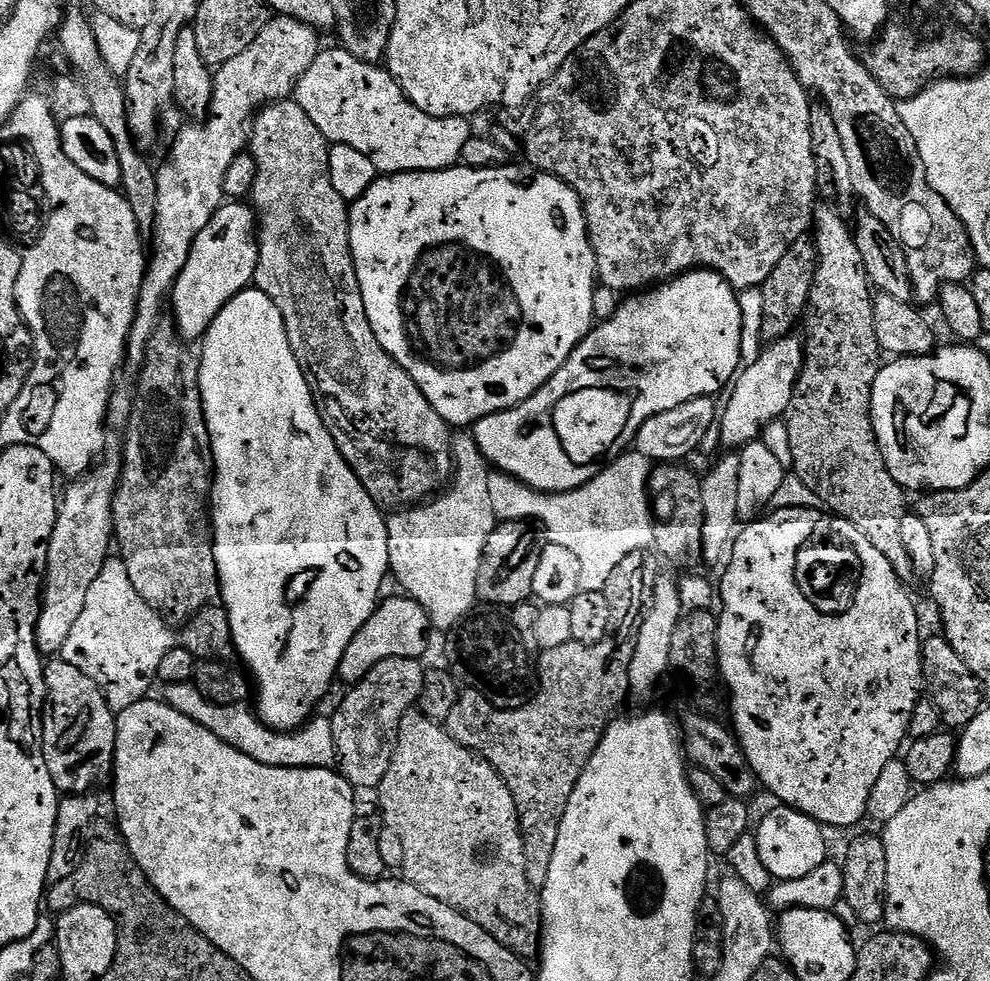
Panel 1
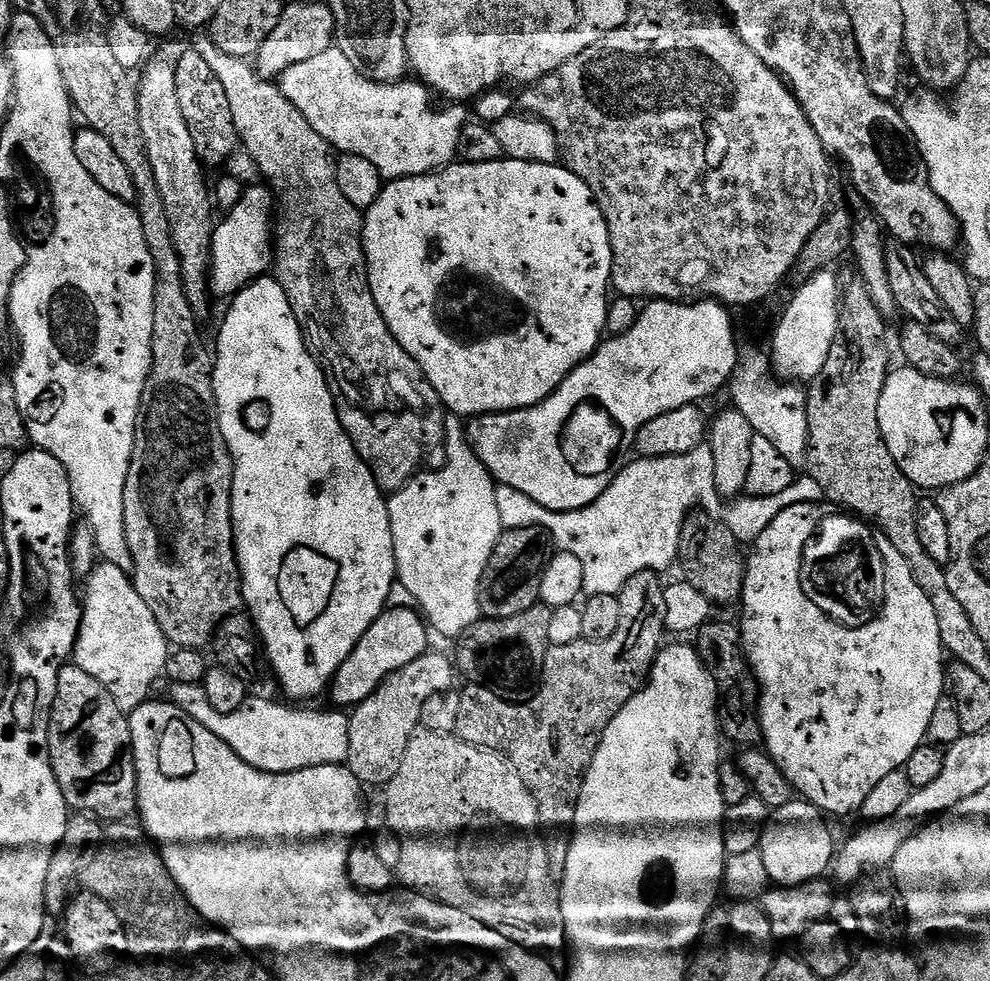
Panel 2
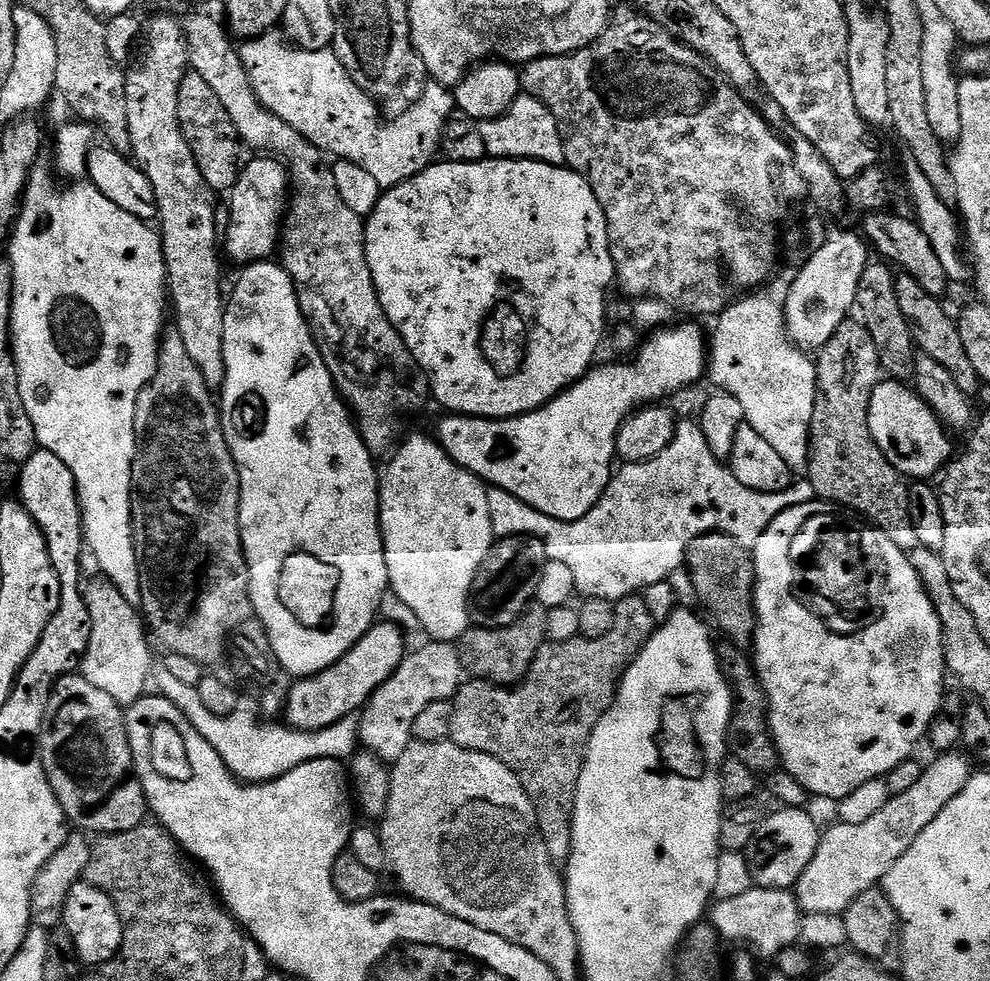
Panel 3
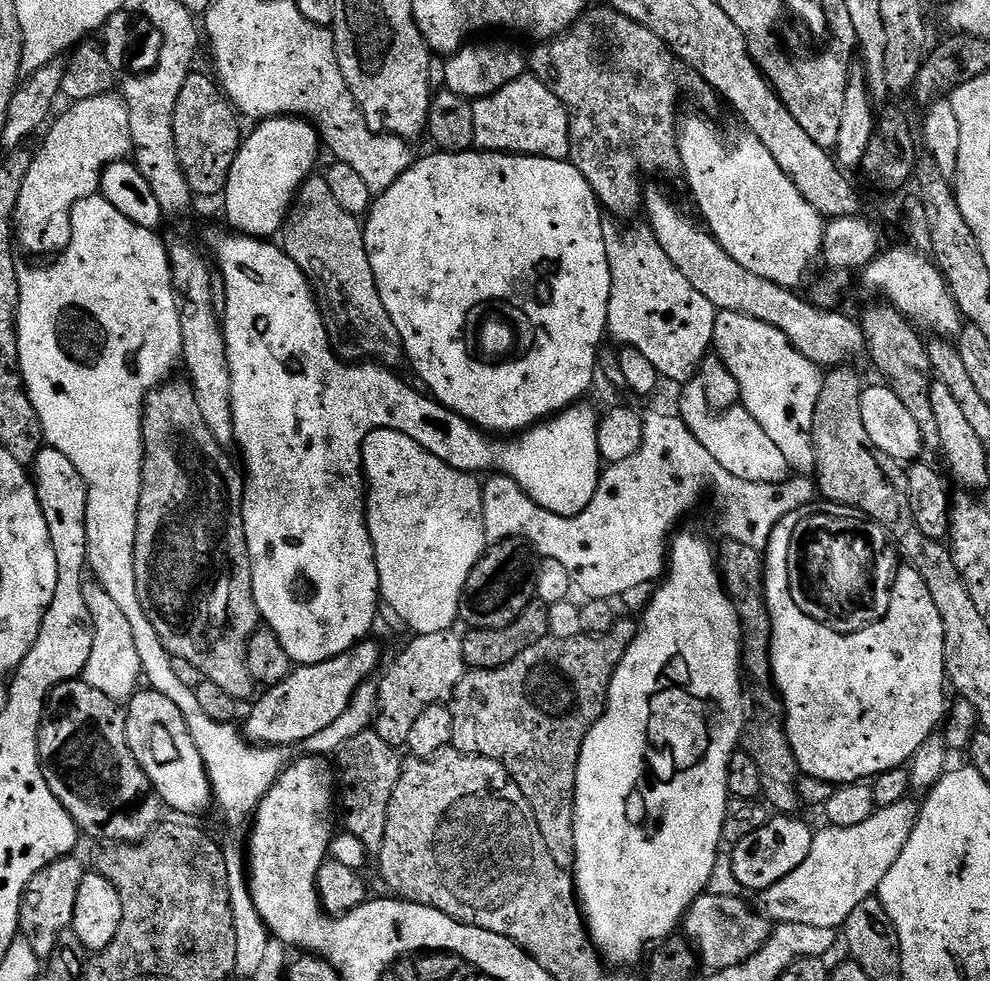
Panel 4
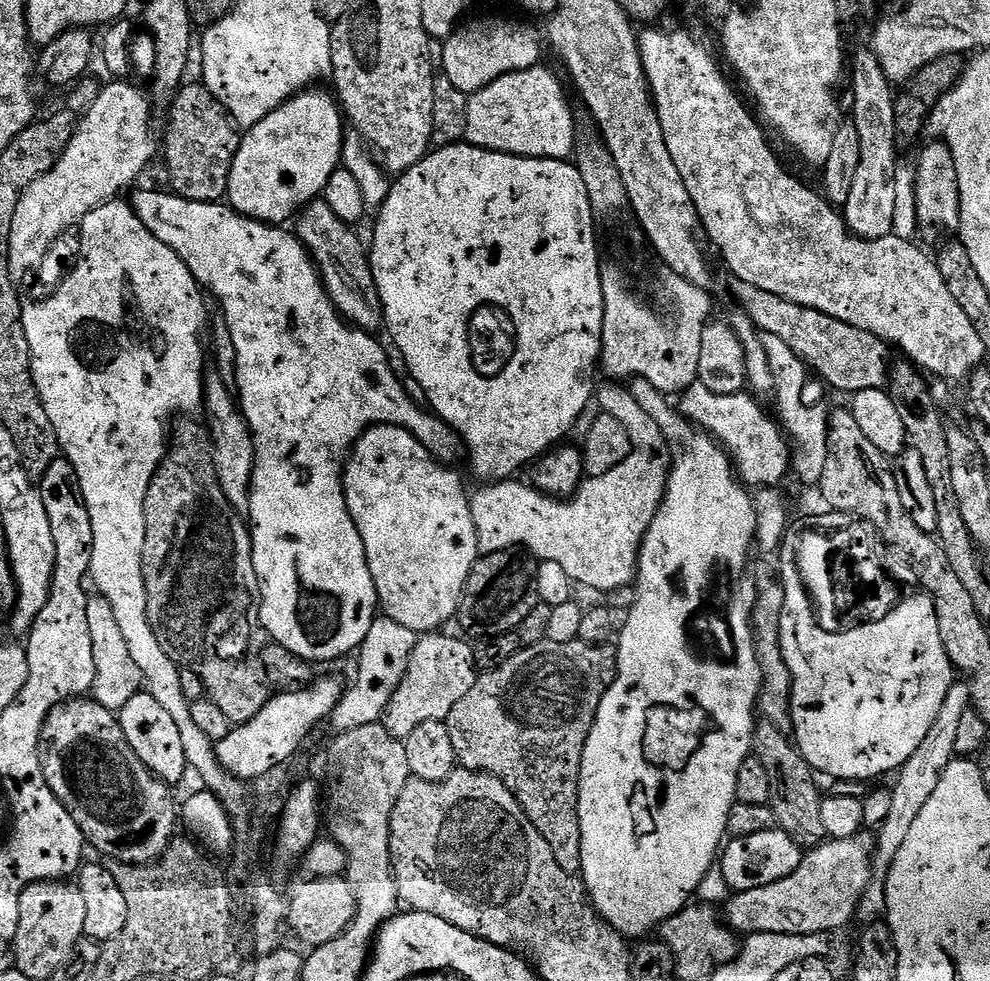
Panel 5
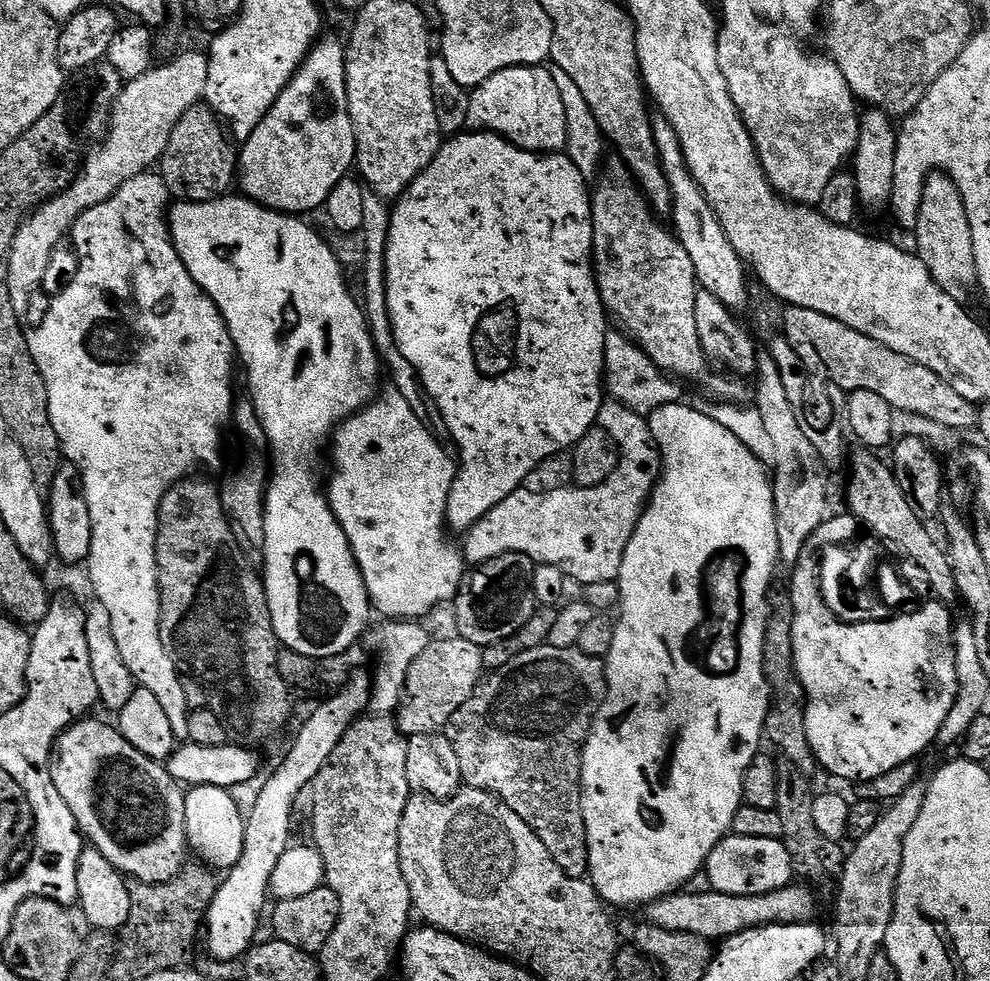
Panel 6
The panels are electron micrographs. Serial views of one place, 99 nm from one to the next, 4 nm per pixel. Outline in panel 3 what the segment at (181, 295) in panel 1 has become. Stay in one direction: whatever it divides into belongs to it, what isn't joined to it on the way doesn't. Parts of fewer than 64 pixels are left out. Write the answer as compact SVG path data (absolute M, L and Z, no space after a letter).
M264 154L261 160L252 160L241 167L230 199L232 209L228 212L228 233L223 233L222 248L234 263L247 266L264 262L277 251L282 235L282 221L286 215L286 197L290 192L287 167L279 159Z

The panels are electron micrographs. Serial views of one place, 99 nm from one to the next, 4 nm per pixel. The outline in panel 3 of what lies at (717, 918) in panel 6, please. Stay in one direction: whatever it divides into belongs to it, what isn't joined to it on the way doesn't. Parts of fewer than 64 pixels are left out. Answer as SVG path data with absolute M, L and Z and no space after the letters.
M953 750L935 757L932 765L925 767L920 773L918 782L906 790L906 794L892 796L874 814L874 818L862 822L858 826L833 823L829 832L820 837L820 845L800 880L794 885L794 895L805 913L828 914L839 916L846 912L864 891L875 889L883 881L884 876L910 850L914 838L961 792L974 775L974 768L968 765L967 755L959 756Z

